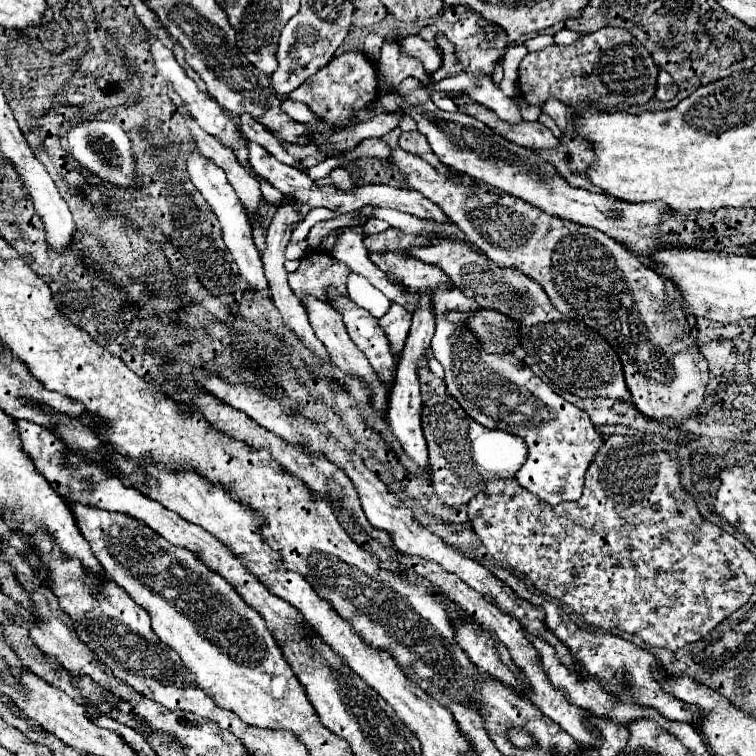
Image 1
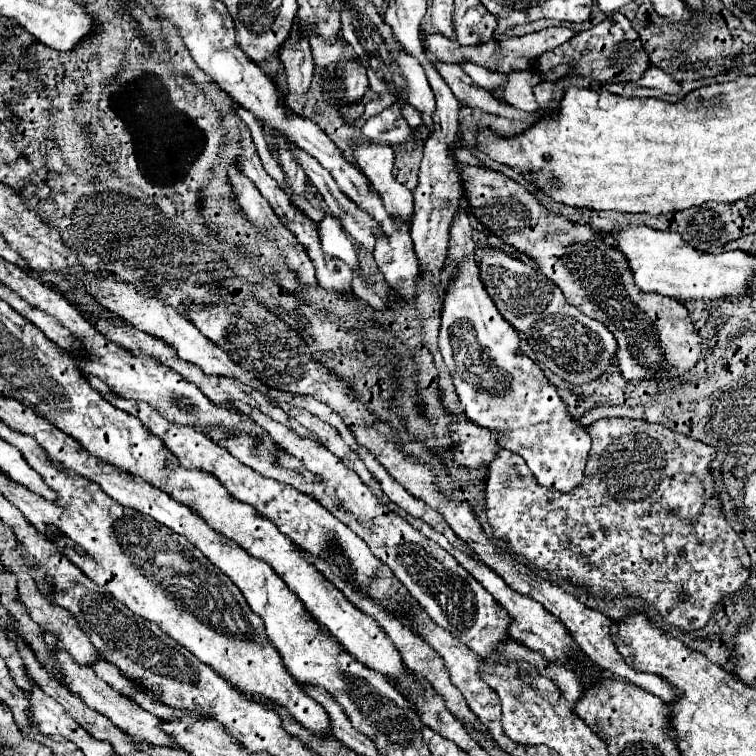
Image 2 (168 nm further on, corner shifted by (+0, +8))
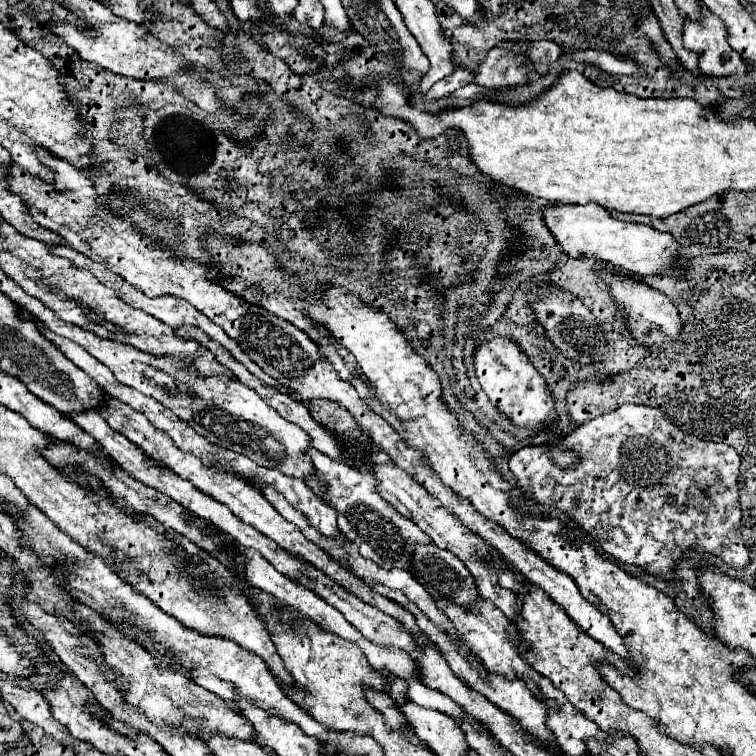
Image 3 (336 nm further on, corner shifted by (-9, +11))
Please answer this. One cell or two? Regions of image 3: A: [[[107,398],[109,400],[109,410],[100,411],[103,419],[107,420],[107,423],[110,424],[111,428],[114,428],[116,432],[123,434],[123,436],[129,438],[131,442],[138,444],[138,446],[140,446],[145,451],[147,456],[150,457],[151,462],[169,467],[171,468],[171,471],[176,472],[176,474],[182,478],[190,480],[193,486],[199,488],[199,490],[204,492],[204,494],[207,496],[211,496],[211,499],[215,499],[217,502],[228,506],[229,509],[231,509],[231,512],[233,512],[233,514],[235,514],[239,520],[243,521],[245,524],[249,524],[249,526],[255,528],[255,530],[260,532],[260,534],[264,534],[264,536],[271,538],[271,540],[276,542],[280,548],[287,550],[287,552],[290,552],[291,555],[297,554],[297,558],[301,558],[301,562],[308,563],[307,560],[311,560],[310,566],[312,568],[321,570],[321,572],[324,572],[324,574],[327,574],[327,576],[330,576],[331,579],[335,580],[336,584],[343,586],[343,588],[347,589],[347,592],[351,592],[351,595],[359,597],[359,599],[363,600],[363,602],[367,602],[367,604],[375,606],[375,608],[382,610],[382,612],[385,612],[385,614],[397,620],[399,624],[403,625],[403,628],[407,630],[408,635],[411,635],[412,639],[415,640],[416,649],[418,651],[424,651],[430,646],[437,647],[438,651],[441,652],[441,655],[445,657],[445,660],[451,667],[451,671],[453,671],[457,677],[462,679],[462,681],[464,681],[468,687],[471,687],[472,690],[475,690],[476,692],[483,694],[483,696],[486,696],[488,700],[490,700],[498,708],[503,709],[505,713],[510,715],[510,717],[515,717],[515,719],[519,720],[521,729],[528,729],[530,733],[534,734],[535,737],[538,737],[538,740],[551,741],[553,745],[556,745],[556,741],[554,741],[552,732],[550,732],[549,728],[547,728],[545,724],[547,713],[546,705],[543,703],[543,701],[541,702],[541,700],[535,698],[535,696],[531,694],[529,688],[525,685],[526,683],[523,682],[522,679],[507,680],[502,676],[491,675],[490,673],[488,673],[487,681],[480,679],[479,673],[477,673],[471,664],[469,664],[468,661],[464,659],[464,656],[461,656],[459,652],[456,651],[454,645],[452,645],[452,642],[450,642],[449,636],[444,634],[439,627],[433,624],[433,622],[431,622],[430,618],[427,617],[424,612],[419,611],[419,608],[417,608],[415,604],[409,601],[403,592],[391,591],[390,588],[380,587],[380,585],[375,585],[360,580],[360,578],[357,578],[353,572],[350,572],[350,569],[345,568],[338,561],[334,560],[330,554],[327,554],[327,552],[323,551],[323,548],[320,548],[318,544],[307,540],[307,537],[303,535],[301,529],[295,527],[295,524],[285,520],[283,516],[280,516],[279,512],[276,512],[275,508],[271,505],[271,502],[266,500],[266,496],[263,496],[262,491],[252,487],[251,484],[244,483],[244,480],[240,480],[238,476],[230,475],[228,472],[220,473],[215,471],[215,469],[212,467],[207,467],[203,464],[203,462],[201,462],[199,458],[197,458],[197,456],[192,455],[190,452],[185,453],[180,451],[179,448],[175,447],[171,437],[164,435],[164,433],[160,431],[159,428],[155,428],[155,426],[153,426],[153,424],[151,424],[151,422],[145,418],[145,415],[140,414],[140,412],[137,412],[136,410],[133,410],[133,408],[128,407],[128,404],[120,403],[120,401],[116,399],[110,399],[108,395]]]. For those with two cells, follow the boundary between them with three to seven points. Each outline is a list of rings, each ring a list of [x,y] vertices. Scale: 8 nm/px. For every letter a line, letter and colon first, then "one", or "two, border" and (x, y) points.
A: two, border (367, 584), (375, 591), (394, 599), (406, 607), (414, 616), (415, 623), (431, 645)

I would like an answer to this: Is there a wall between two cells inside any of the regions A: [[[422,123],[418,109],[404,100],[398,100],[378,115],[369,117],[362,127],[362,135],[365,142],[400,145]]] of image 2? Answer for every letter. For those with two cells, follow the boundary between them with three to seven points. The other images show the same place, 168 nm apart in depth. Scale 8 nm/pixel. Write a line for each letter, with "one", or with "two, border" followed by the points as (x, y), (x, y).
A: two, border (406, 103), (401, 108), (401, 114), (407, 124), (414, 130)

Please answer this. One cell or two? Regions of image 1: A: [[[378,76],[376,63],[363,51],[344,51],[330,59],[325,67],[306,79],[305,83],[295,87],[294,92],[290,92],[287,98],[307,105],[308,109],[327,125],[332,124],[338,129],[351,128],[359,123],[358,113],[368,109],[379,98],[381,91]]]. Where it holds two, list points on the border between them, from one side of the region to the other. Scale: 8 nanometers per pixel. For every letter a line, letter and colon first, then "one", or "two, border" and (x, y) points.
A: one

